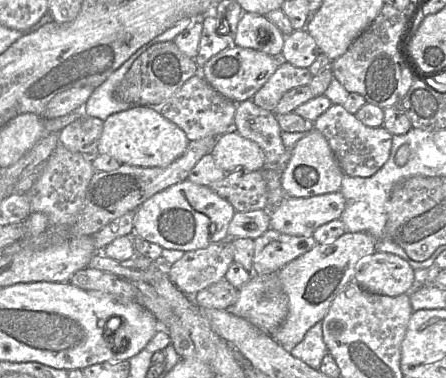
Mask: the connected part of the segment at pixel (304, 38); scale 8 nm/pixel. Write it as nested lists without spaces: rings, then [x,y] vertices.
[[[294,30],[285,36],[280,61],[286,61],[299,68],[309,68],[320,54],[313,37],[305,30]]]

